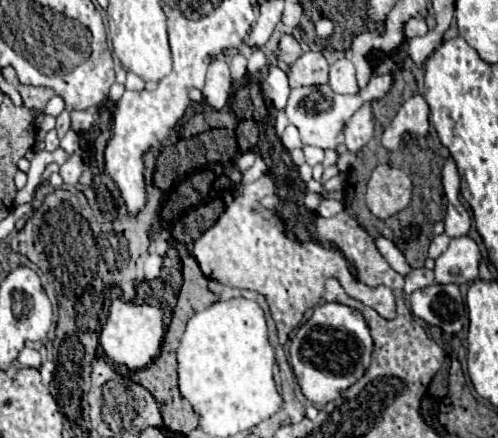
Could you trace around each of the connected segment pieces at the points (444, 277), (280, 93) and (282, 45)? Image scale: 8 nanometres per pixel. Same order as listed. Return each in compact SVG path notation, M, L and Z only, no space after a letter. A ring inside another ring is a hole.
M456 237L450 241L446 253L436 259L434 283L472 283L478 277L478 263L482 255L478 245L470 237Z
M268 67L268 77L266 77L266 83L268 83L268 97L274 105L276 111L282 111L286 107L286 99L290 95L290 85L288 85L288 77L282 69L278 67Z
M284 35L278 43L278 53L280 53L280 59L284 63L294 63L302 55L302 49L292 35Z

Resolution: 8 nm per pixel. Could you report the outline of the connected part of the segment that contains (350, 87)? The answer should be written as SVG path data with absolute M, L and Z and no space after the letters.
M338 59L330 67L330 81L328 81L328 85L336 93L356 95L358 93L358 85L356 85L356 75L354 75L354 65L348 59Z

